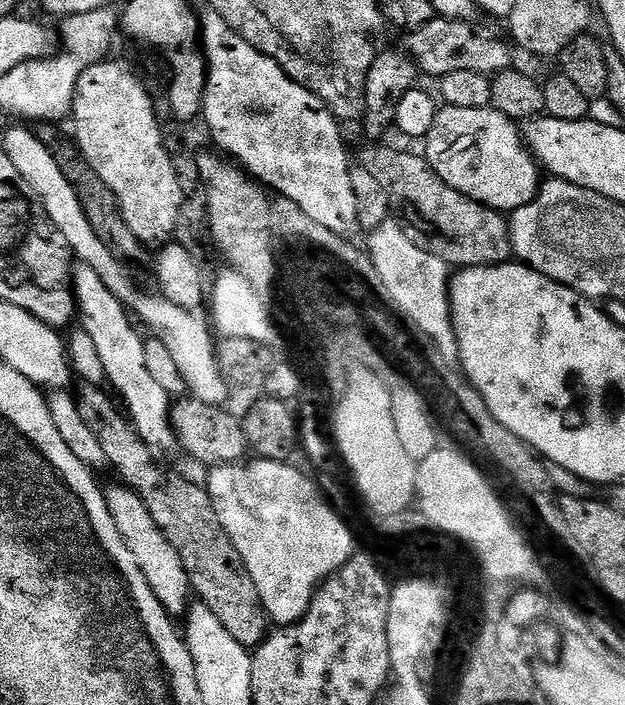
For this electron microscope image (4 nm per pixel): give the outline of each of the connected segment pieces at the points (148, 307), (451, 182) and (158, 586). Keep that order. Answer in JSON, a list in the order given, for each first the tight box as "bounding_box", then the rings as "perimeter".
[{"bounding_box":[2,127,230,406],"perimeter":[[[20,127],[24,128],[12,128],[5,134],[2,151],[10,158],[10,162],[14,162],[18,174],[22,174],[26,182],[30,182],[50,222],[64,235],[66,242],[71,246],[73,257],[79,263],[90,266],[94,274],[98,274],[98,278],[106,282],[106,290],[117,296],[125,308],[134,313],[135,319],[139,323],[141,320],[152,331],[149,333],[160,340],[166,346],[166,350],[170,350],[184,379],[185,389],[195,399],[217,406],[227,405],[230,385],[221,374],[216,361],[217,341],[212,340],[214,332],[209,321],[205,317],[203,320],[199,311],[182,310],[182,306],[174,306],[174,302],[170,302],[165,296],[149,294],[137,288],[128,276],[128,271],[116,261],[114,254],[110,254],[102,238],[94,234],[94,226],[90,226],[90,218],[86,218],[80,195],[76,193],[76,188],[66,178],[66,174],[62,174],[60,164],[56,160],[56,152],[49,145],[43,144],[35,131],[31,132],[28,129],[31,127]]]},{"bounding_box":[426,107,542,214],"perimeter":[[[441,107],[426,137],[426,159],[438,178],[474,202],[511,214],[526,206],[540,191],[542,169],[528,151],[517,121],[495,108],[462,110]]]},{"bounding_box":[104,486,193,618],"perimeter":[[[127,486],[120,488],[108,488],[104,497],[108,503],[110,514],[114,518],[114,526],[118,526],[118,534],[130,546],[130,554],[134,554],[134,562],[138,562],[138,570],[142,570],[142,578],[150,582],[150,590],[154,590],[154,598],[168,611],[173,618],[183,617],[190,607],[190,599],[193,595],[192,583],[188,581],[186,570],[182,566],[182,558],[178,558],[178,550],[166,542],[158,522],[150,518],[150,510],[142,502],[137,492],[133,492]]]}]

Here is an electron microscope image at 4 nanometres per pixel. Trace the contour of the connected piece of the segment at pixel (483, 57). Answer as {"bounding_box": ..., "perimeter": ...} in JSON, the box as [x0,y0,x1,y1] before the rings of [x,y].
{"bounding_box":[407,18,513,78],"perimeter":[[[437,18],[426,22],[416,32],[407,33],[407,55],[416,61],[417,69],[433,78],[446,74],[454,74],[454,70],[474,70],[474,74],[482,74],[489,78],[498,72],[509,71],[513,67],[513,49],[503,44],[496,36],[487,36],[476,29],[475,23],[466,20],[446,20]]]}

